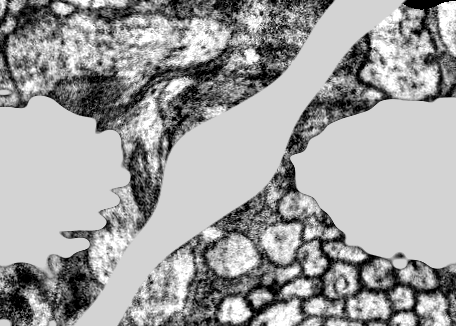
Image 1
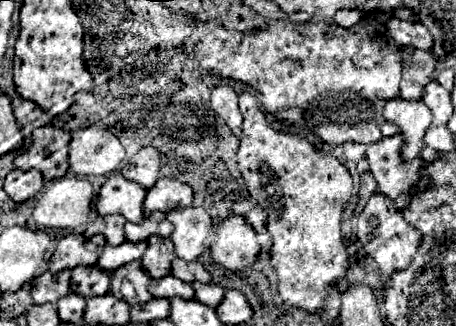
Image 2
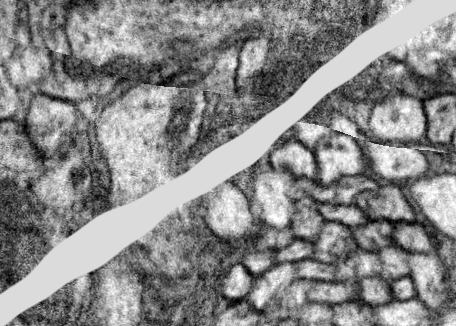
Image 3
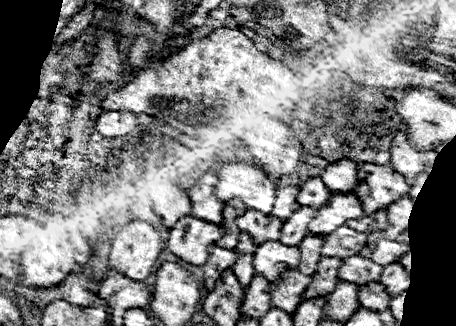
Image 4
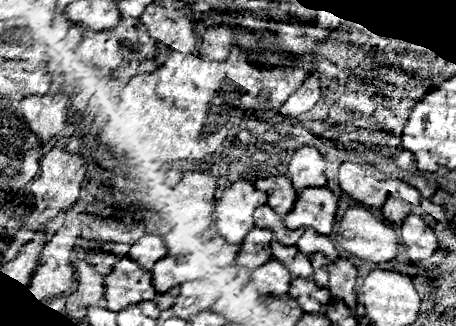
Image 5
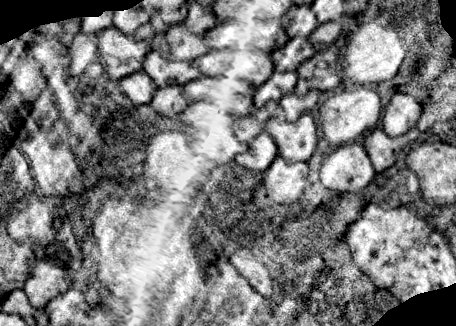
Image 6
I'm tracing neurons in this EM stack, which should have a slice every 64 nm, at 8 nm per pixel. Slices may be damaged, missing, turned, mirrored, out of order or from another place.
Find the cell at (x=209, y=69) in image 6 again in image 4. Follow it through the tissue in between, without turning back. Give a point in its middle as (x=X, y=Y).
(x=312, y=246)

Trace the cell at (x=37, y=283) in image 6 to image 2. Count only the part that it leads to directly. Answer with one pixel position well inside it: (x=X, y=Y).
(x=394, y=176)

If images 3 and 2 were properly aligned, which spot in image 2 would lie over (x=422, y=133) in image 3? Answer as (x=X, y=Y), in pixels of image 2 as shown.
(x=72, y=165)

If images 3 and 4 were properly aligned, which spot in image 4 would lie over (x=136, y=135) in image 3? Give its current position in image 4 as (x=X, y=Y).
(x=238, y=77)

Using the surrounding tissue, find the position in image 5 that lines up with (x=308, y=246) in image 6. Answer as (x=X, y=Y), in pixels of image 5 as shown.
(x=359, y=122)

